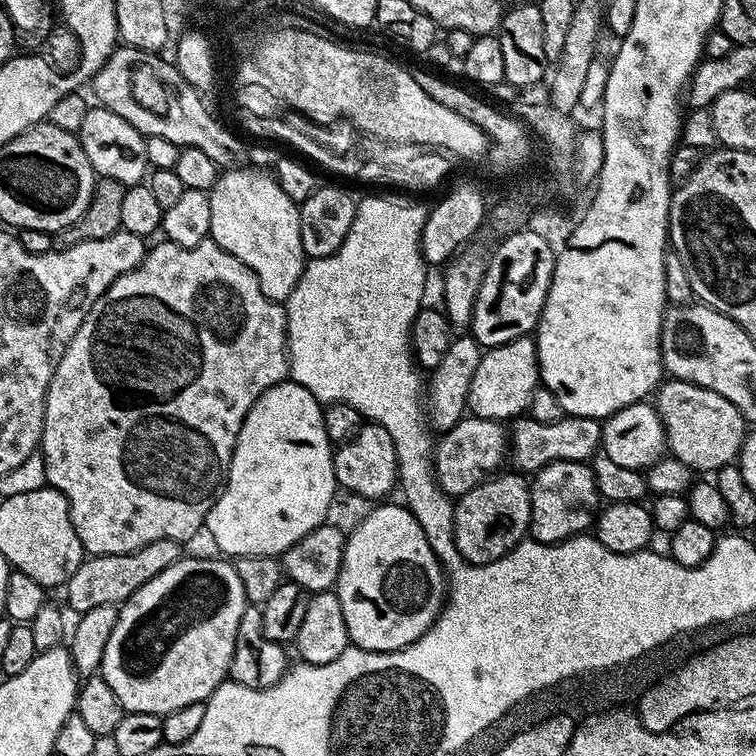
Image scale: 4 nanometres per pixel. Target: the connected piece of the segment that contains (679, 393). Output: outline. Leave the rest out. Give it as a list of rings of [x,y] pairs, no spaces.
[[[668,378],[654,393],[654,407],[663,420],[667,451],[677,456],[682,462],[686,462],[688,468],[697,473],[711,472],[712,474],[731,465],[739,457],[746,435],[746,421],[738,406],[730,402],[730,398],[722,398],[722,394],[714,390],[706,390],[702,386],[685,380]]]

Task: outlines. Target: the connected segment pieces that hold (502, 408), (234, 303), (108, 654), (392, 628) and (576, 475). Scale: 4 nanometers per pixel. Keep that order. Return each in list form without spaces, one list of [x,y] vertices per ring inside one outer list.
[[[523,336],[483,353],[469,384],[466,408],[471,415],[508,422],[523,417],[529,411],[532,396],[541,383],[536,345],[537,341],[532,336]]]
[[[211,238],[204,240],[198,246],[193,248],[183,248],[177,244],[168,241],[159,242],[147,249],[144,254],[144,261],[134,270],[130,270],[126,274],[119,276],[103,294],[96,299],[94,306],[86,314],[86,318],[82,322],[82,326],[78,326],[78,334],[74,334],[74,338],[68,344],[68,348],[62,354],[62,362],[58,362],[54,378],[48,387],[46,394],[46,406],[44,407],[44,439],[42,441],[42,453],[45,460],[45,478],[51,487],[57,488],[63,496],[68,499],[70,506],[70,518],[74,522],[74,530],[78,534],[78,538],[82,542],[85,553],[88,556],[105,556],[106,554],[126,554],[138,550],[142,546],[150,546],[150,542],[158,542],[159,540],[178,540],[187,542],[196,531],[205,527],[210,510],[216,505],[216,498],[220,495],[228,478],[228,471],[232,465],[232,455],[236,449],[238,442],[238,434],[242,430],[242,422],[246,418],[246,414],[254,406],[254,402],[259,398],[265,390],[273,388],[275,384],[285,383],[289,379],[288,371],[288,318],[285,309],[281,307],[277,301],[266,298],[266,294],[262,294],[258,278],[252,273],[248,267],[242,262],[238,262],[238,258],[234,258],[234,254],[230,254],[226,250],[222,250],[222,246],[218,246]]]
[[[182,558],[174,562],[174,566],[166,566],[158,578],[150,578],[142,590],[119,605],[114,634],[110,634],[110,642],[106,642],[99,675],[110,682],[110,690],[118,694],[125,713],[148,712],[160,718],[182,706],[207,701],[213,690],[225,683],[236,645],[238,622],[242,622],[243,610],[250,603],[233,561],[219,559]]]
[[[388,503],[373,507],[364,521],[347,533],[334,591],[341,602],[349,641],[364,652],[396,654],[406,645],[422,638],[422,634],[426,634],[428,627],[439,616],[446,599],[446,576],[440,573],[440,564],[432,549],[433,541],[422,534],[422,526],[418,526],[414,514],[399,503]]]
[[[578,460],[552,461],[535,471],[530,480],[532,509],[530,536],[544,544],[559,544],[573,536],[587,533],[597,519],[602,504],[591,467]]]

